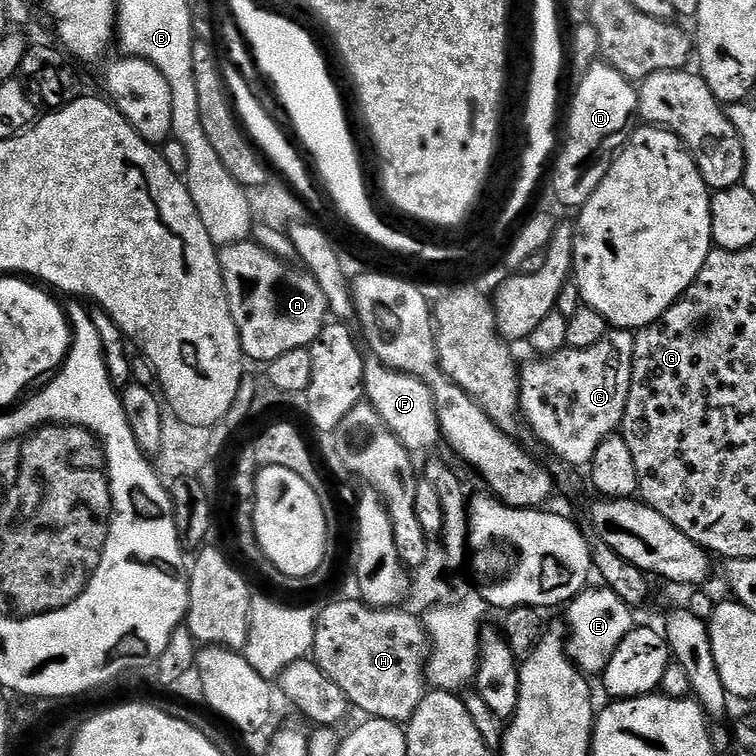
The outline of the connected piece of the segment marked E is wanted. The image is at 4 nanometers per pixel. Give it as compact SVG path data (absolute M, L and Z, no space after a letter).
M589 586L579 592L567 605L566 639L568 641L568 657L575 662L576 667L585 674L602 674L614 658L614 650L622 646L622 638L630 634L634 627L634 610L626 604L614 590L605 586Z

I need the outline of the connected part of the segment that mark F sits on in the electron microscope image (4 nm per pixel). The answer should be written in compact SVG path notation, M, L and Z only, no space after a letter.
M375 358L365 359L364 394L367 403L371 404L374 410L378 410L382 422L386 422L386 426L408 447L409 452L419 454L423 448L432 448L436 443L441 443L440 423L436 417L436 404L432 400L432 391L417 376L411 376L405 372L395 372L393 368L388 368Z

